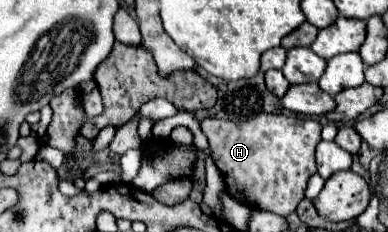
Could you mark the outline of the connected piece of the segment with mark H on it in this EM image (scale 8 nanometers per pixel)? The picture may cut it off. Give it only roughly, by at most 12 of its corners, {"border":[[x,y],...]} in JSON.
{"border":[[204,118],[226,190],[288,216],[316,172],[322,126]]}

